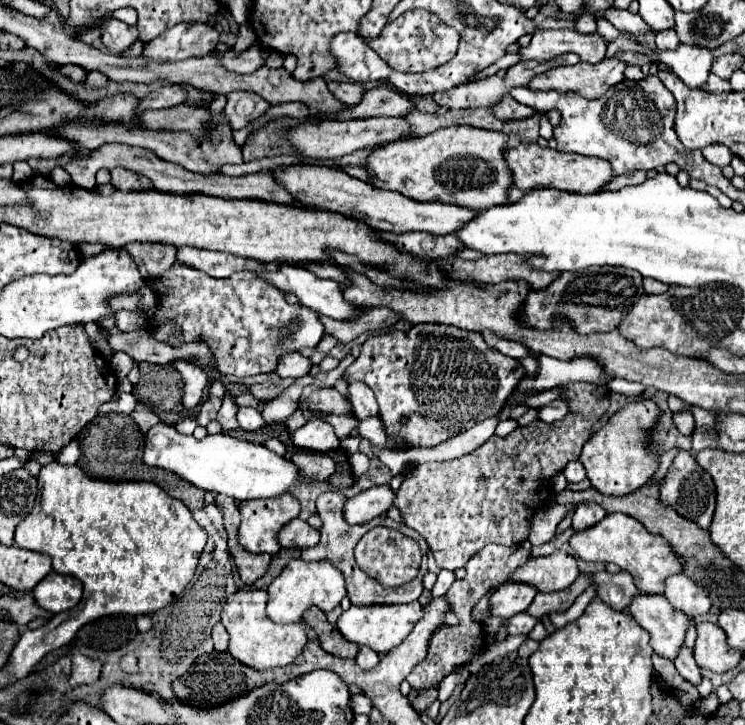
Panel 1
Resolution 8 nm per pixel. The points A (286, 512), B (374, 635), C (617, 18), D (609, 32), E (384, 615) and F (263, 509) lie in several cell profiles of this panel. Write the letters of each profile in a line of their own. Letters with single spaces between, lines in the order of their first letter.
A F
B E
C
D

